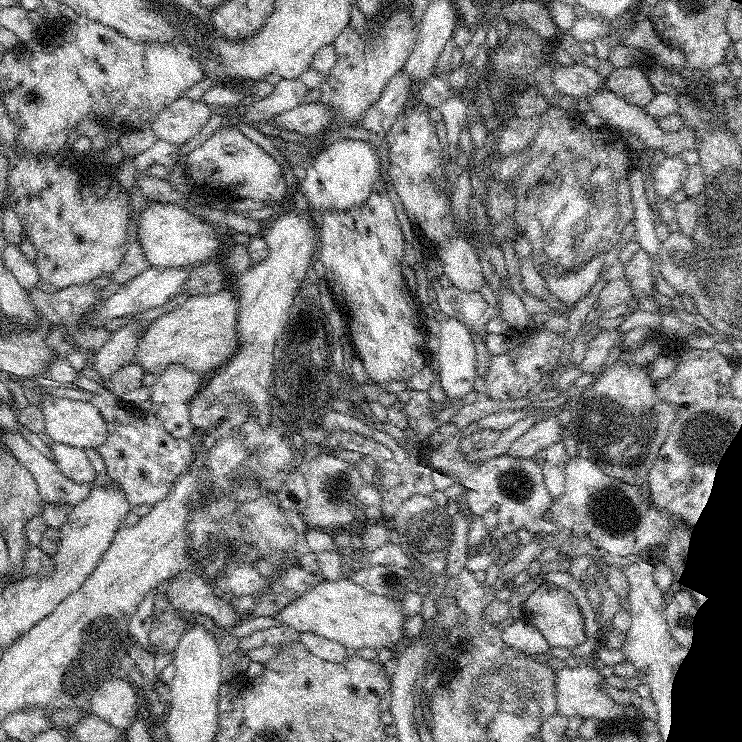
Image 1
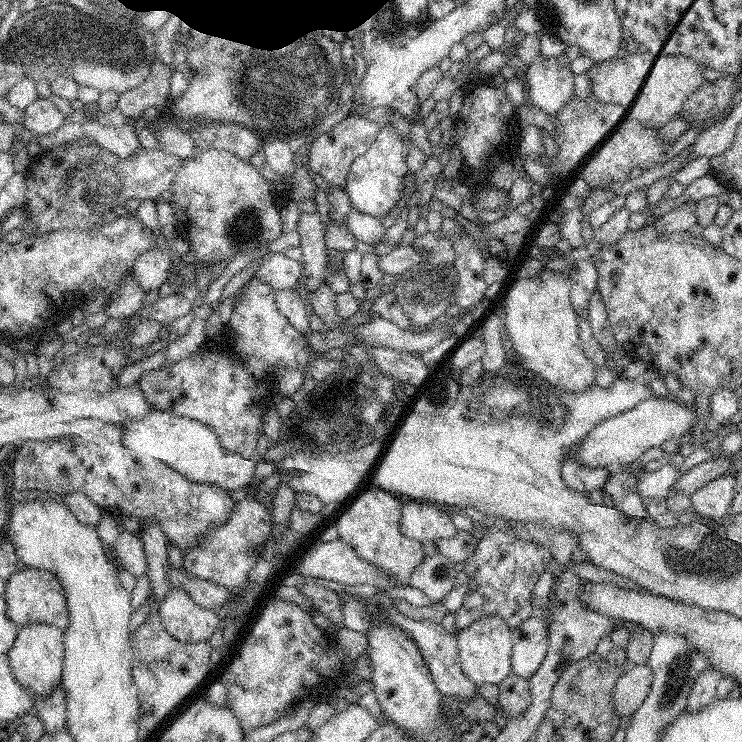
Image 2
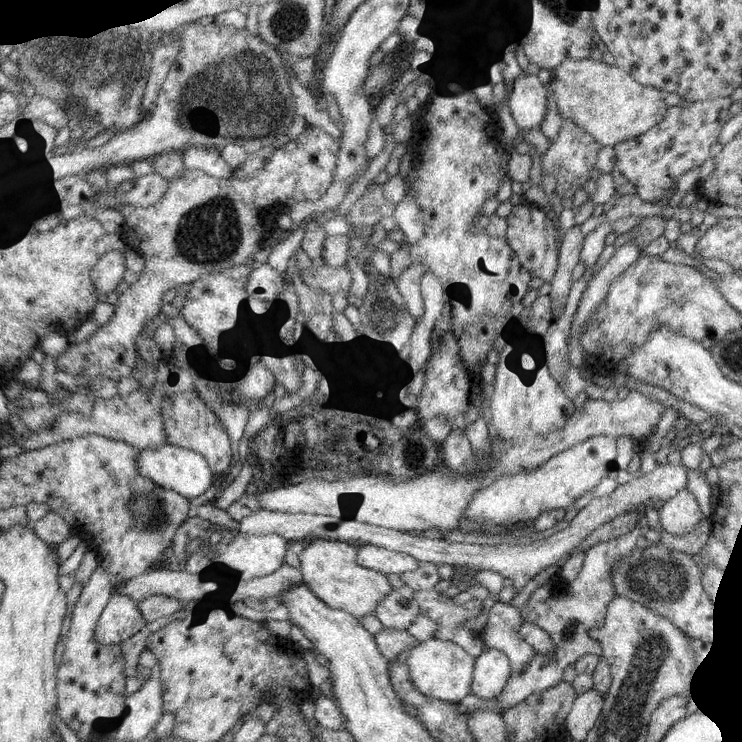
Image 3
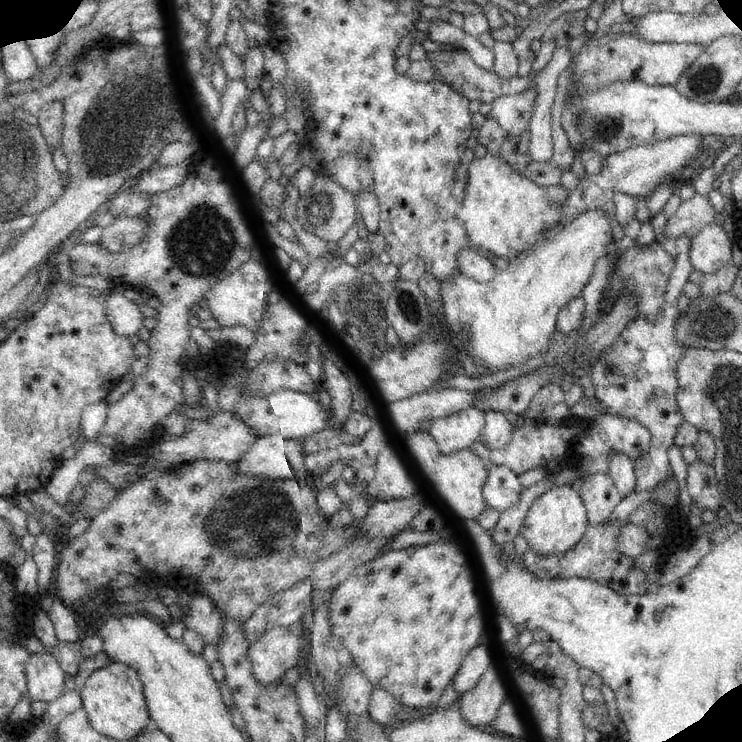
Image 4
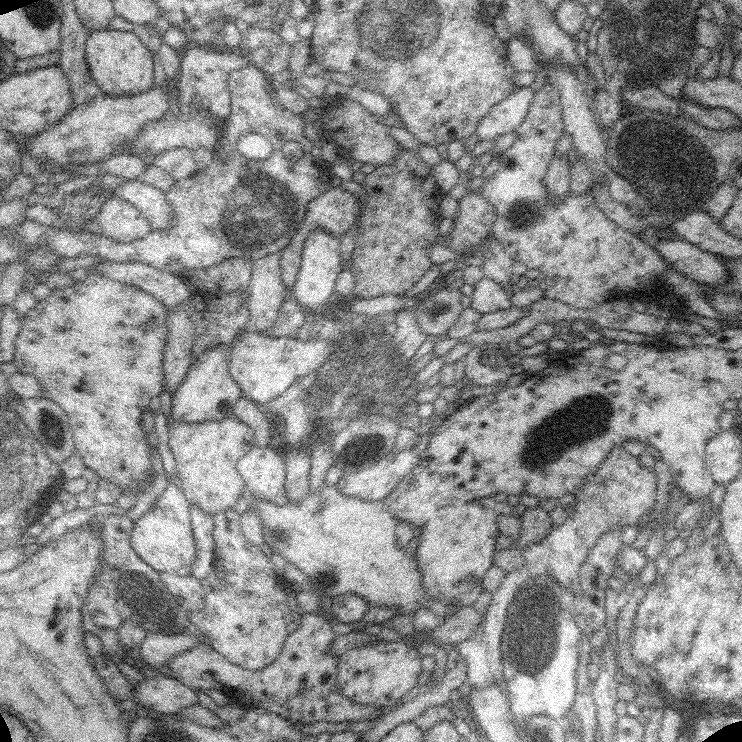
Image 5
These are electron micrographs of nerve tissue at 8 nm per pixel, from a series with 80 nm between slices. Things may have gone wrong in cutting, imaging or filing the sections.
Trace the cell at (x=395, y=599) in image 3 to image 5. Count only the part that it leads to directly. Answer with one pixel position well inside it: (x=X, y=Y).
(x=202, y=526)

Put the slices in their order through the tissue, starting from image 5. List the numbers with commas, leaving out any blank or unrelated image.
5, 4, 3, 2, 1

